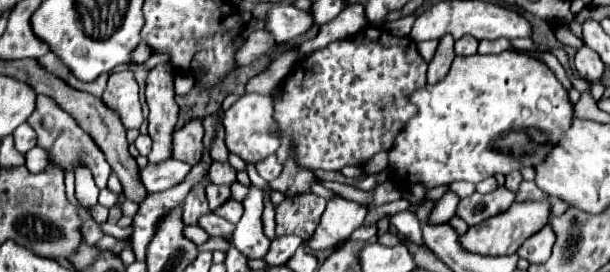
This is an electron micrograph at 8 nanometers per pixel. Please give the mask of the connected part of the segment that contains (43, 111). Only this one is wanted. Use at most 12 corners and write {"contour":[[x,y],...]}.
{"contour":[[38,96],[28,124],[52,162],[90,166],[104,188],[112,168],[96,142],[52,98]]}

